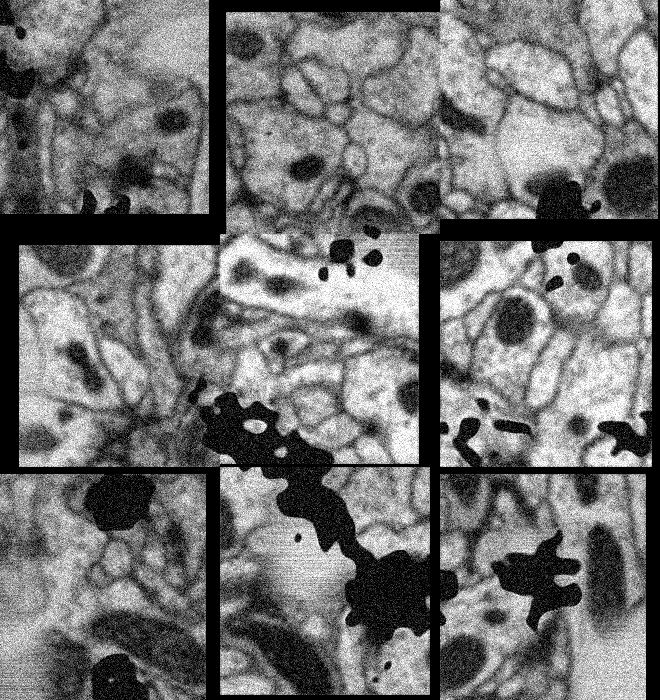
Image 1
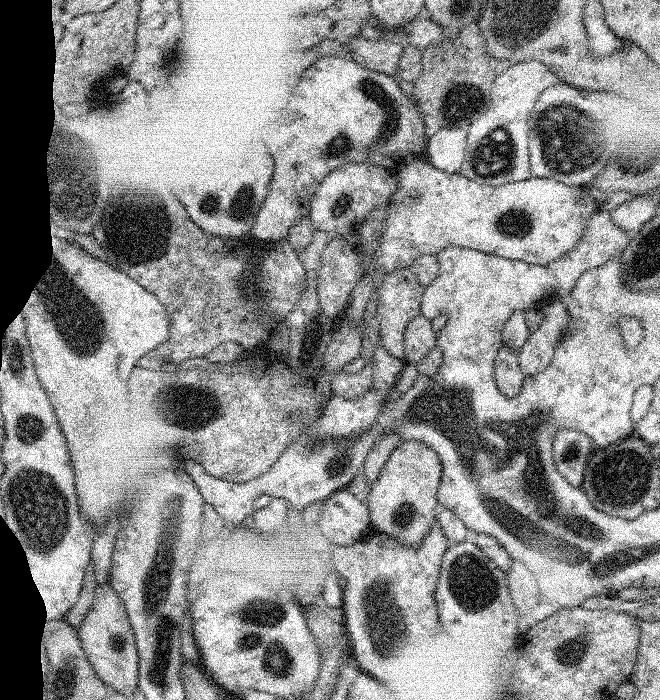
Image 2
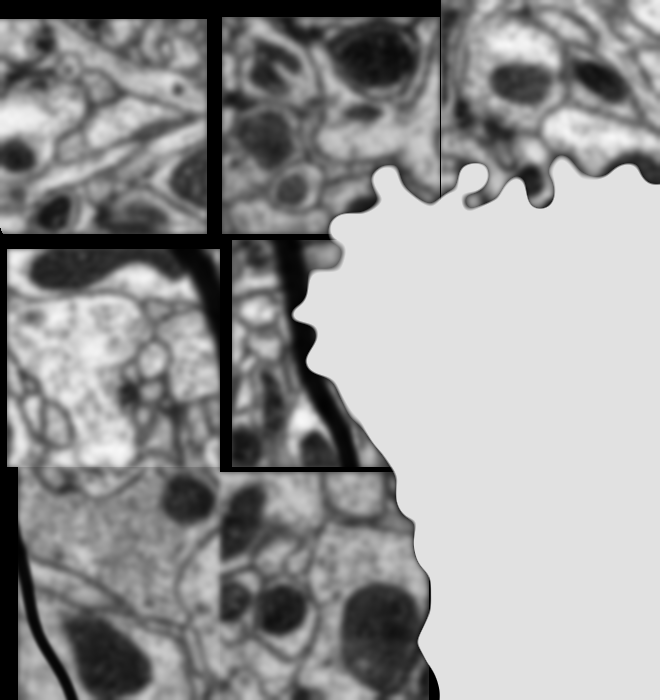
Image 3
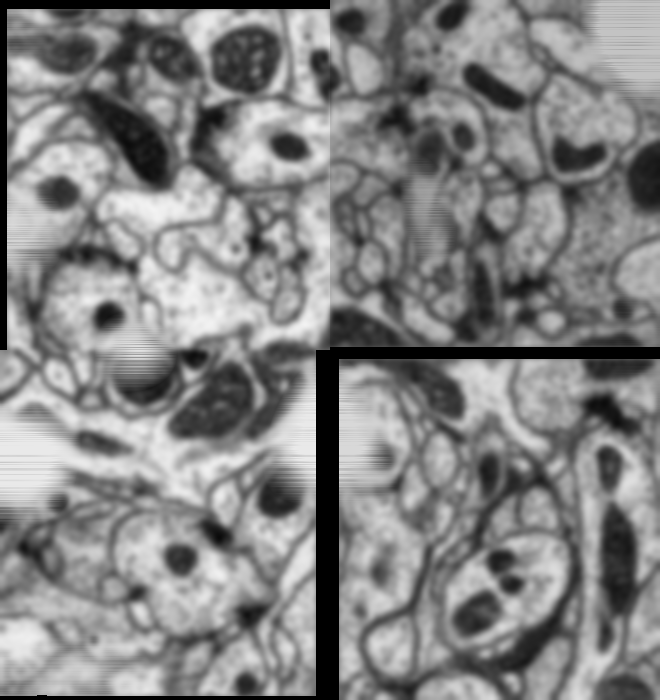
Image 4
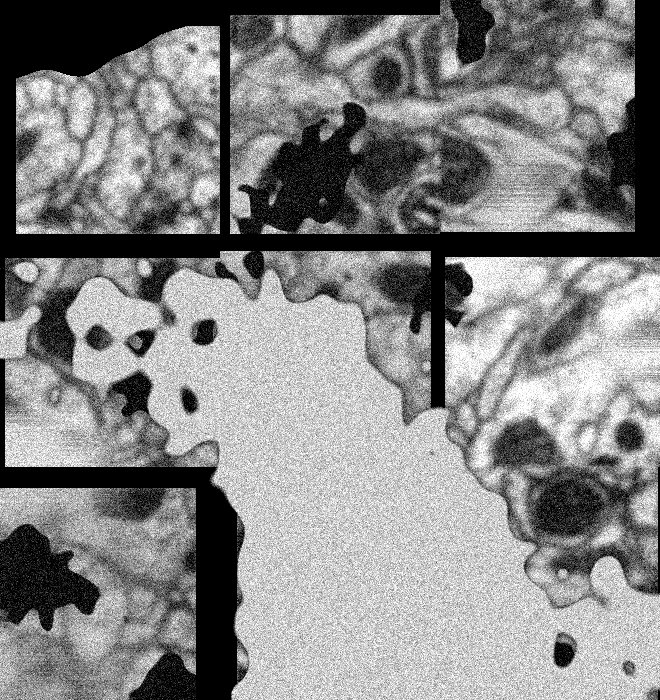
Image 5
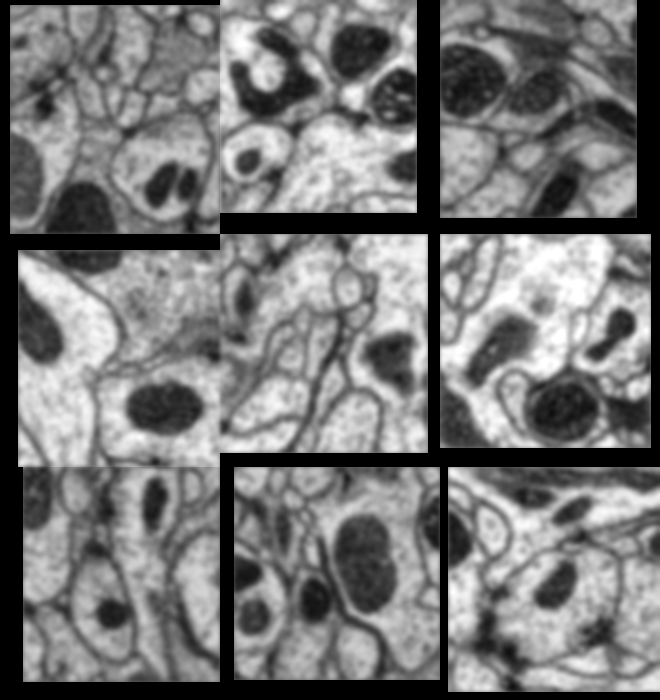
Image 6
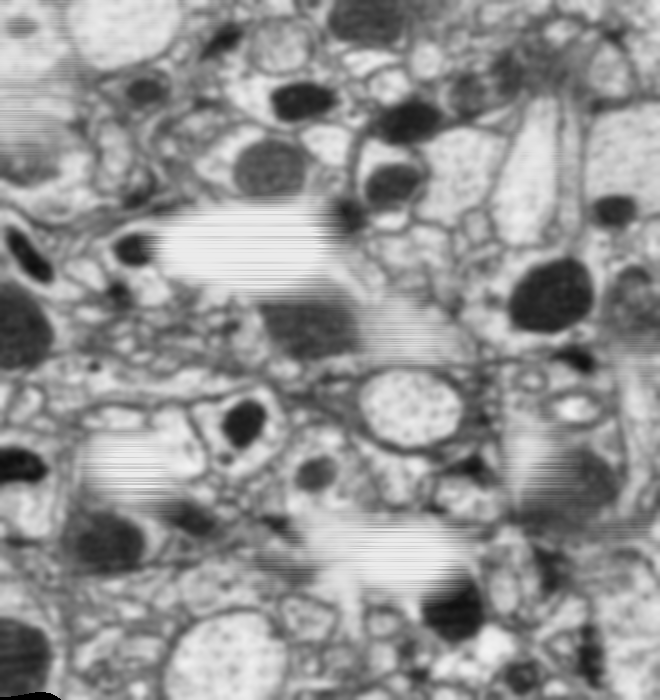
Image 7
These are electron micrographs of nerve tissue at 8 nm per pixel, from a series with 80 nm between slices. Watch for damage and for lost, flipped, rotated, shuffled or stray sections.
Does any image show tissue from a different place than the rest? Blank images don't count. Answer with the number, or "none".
7

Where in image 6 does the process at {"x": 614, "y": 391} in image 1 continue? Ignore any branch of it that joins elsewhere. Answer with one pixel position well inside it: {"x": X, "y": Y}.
{"x": 366, "y": 524}

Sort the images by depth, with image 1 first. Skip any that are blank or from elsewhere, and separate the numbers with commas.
1, 4, 2, 6, 5, 3

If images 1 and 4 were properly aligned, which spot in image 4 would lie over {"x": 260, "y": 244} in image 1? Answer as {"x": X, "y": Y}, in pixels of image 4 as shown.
{"x": 49, "y": 395}

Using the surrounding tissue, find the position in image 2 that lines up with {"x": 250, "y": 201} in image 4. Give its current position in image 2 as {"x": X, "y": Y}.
{"x": 555, "y": 280}

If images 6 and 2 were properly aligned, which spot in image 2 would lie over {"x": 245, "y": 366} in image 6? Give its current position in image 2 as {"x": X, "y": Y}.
{"x": 308, "y": 402}

